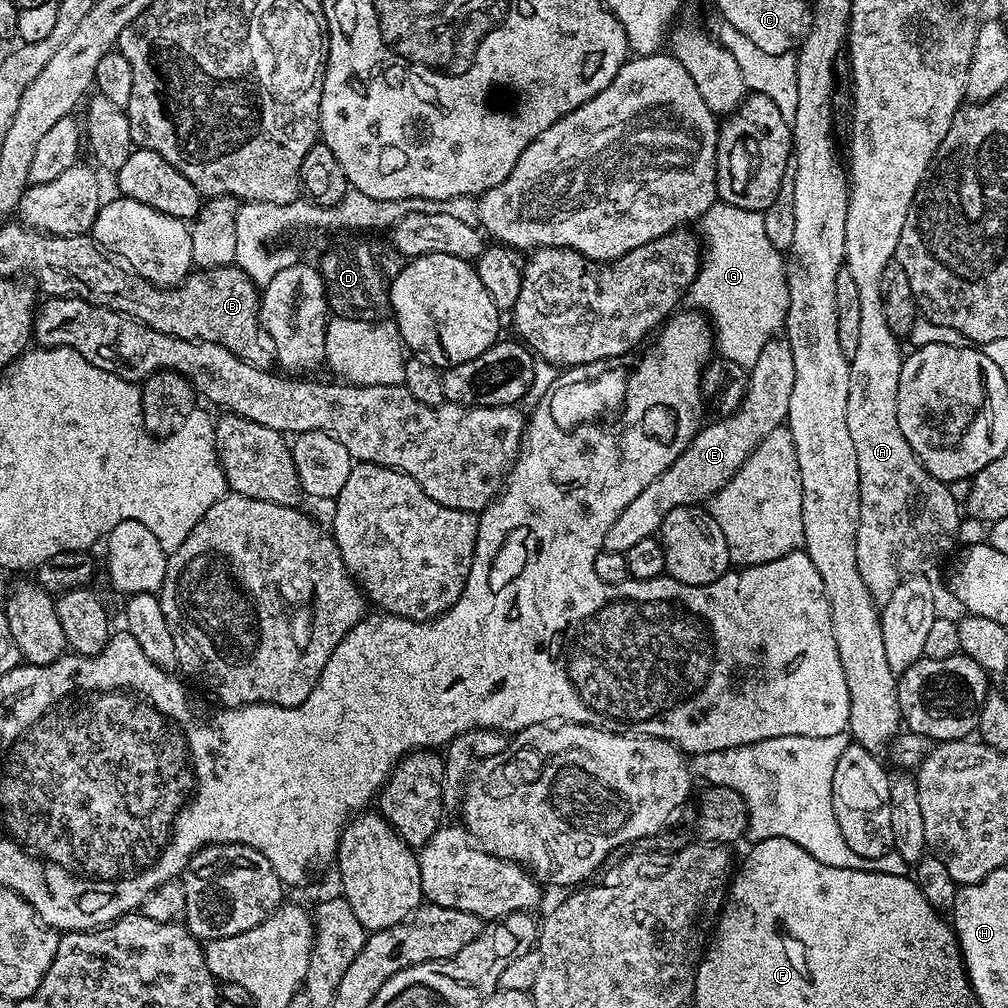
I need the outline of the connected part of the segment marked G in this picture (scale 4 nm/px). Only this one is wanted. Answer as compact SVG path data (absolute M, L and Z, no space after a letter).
M717 202L700 217L698 232L704 249L700 272L690 289L690 300L692 296L696 303L693 305L707 315L714 329L714 344L719 355L750 370L754 362L758 362L762 346L766 346L766 342L773 339L784 327L788 309L788 287L784 277L785 257L777 248L770 246L770 238L766 238L764 217L759 211L739 209L738 206Z

